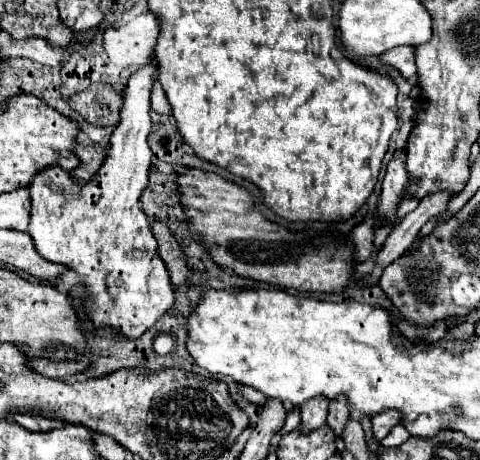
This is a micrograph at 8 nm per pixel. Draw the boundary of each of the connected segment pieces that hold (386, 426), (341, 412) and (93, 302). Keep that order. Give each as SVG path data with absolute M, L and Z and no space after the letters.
M385 411L385 413L381 413L381 415L373 415L371 423L373 423L373 437L375 437L377 441L381 441L381 439L385 439L385 437L389 435L389 431L399 423L399 415L397 415L397 411Z
M339 397L329 405L329 415L327 415L327 425L331 427L337 439L341 439L347 421L349 421L349 407L347 407L345 397Z
M143 67L129 77L121 107L121 121L111 135L111 149L107 151L105 163L97 171L97 177L93 177L85 185L79 185L67 171L53 165L41 169L41 173L37 173L29 183L31 223L27 231L35 241L35 249L47 261L61 263L81 275L83 285L89 291L89 301L85 305L95 327L119 329L129 339L135 339L147 329L151 329L175 303L175 289L169 279L169 271L157 253L157 239L151 233L147 215L143 213L139 201L147 185L149 161L153 155L147 143L147 137L151 133L149 95L153 87L153 75L155 69Z

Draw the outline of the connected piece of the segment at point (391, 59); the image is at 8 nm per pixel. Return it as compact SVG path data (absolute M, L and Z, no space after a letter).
M393 47L389 51L385 51L387 57L381 57L383 63L393 65L395 69L401 71L403 77L413 77L417 73L417 65L415 65L415 47Z

